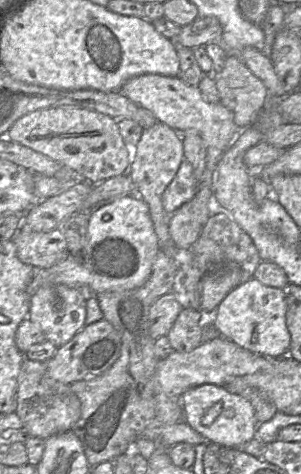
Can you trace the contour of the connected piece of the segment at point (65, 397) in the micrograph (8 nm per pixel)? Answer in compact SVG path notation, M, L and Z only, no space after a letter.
M24 358L17 380L17 409L23 431L32 437L47 439L48 437L71 430L81 415L81 402L72 392L70 384L63 384L52 379L47 373L47 362L39 362Z

